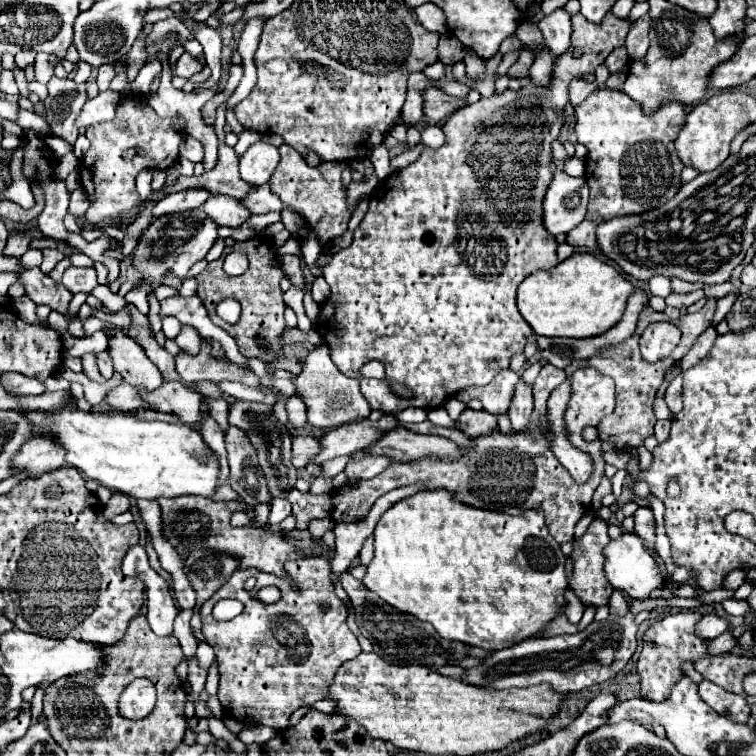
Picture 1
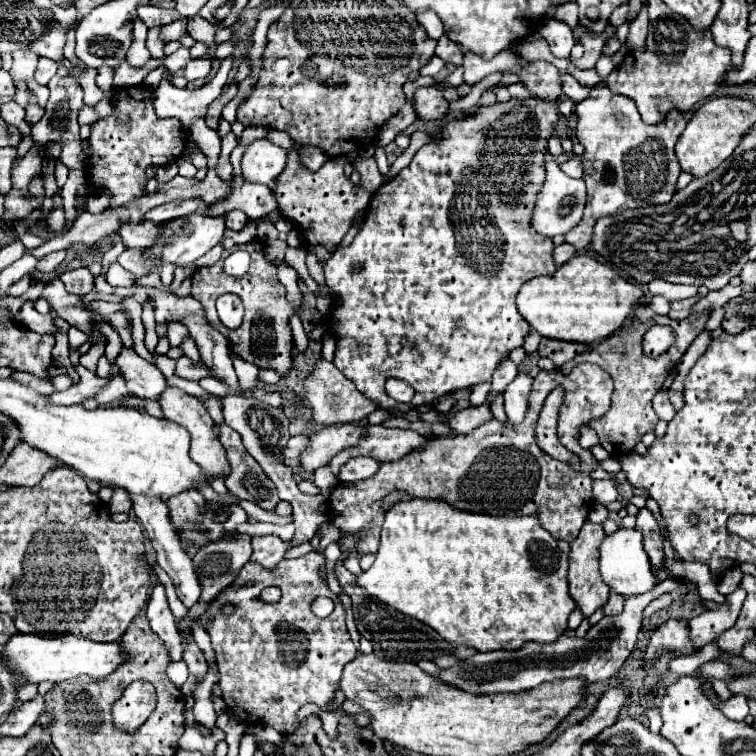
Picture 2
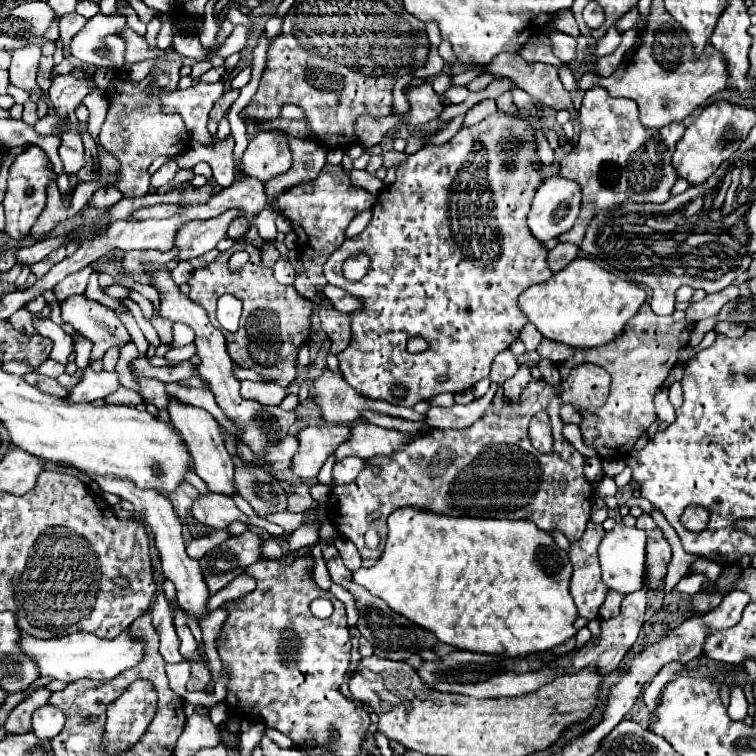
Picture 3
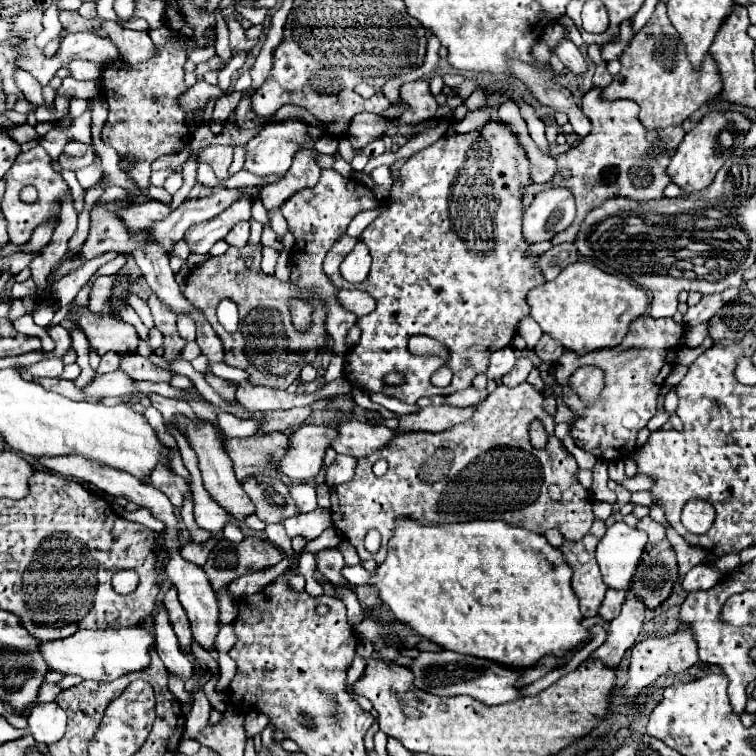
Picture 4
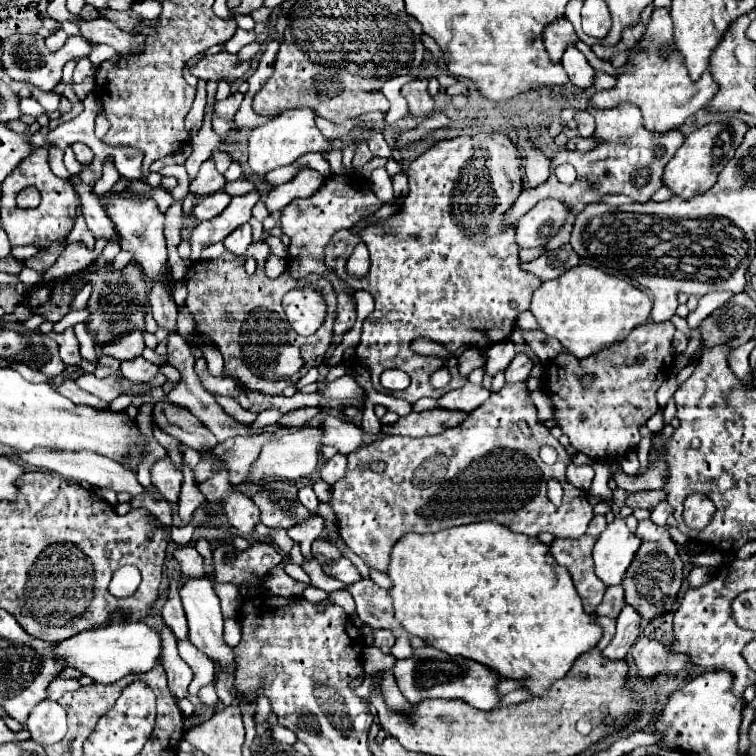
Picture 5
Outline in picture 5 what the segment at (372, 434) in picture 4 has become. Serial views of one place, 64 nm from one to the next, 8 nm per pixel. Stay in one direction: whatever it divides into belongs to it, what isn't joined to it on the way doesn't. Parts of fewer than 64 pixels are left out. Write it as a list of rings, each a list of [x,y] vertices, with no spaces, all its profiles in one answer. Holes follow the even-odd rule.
[[[328,416],[322,422],[322,428],[326,430],[322,444],[330,444],[330,446],[338,448],[340,454],[350,454],[350,452],[360,450],[364,444],[364,438],[368,438],[368,434],[362,426],[334,418],[334,416]]]

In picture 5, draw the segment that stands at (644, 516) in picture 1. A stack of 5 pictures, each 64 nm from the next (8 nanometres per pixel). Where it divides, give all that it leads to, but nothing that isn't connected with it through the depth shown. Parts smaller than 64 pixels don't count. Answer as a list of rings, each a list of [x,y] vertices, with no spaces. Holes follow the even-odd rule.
[[[642,520],[638,524],[636,534],[642,538],[642,546],[636,552],[634,562],[630,564],[622,586],[626,590],[626,602],[634,606],[642,618],[650,620],[654,616],[660,616],[672,610],[672,604],[684,580],[684,566],[678,556],[676,544],[672,542],[666,528],[656,526],[652,520]]]

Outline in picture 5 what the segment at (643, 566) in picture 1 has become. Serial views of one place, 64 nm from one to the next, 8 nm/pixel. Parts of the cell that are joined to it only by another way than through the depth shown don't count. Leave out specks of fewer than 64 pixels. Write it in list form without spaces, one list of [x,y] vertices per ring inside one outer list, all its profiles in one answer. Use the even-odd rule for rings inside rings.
[[[616,518],[600,534],[594,546],[596,576],[606,586],[618,586],[624,580],[624,572],[632,564],[642,540],[632,534],[622,518]]]

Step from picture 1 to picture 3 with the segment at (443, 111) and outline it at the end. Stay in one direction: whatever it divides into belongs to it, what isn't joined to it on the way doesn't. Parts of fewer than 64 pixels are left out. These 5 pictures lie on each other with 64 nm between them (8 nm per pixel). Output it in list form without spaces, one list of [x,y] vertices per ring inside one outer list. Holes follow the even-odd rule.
[[[426,82],[418,88],[408,88],[408,100],[410,100],[410,113],[406,122],[410,125],[420,125],[438,118],[444,110],[438,94],[434,92],[432,84]]]

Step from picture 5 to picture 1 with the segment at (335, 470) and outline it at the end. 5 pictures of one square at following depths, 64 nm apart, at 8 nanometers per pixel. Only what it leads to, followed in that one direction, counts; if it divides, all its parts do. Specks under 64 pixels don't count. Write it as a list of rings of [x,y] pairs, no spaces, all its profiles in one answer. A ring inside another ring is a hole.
[[[368,456],[362,458],[358,462],[348,462],[346,464],[346,476],[350,480],[370,480],[374,476],[378,476],[380,472],[384,472],[384,468],[388,468],[388,464],[392,464],[392,458],[386,456]]]

